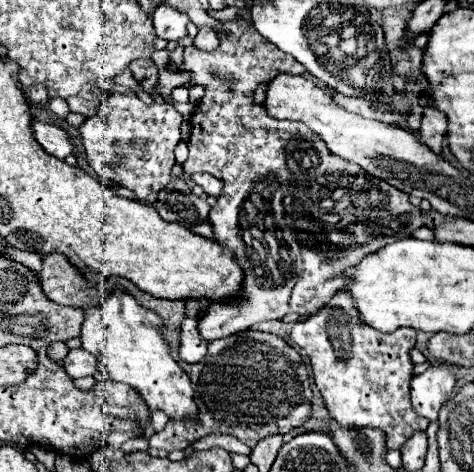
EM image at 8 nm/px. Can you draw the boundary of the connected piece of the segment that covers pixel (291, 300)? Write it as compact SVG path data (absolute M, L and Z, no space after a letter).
M242 20L224 22L222 28L228 36L220 36L222 44L218 50L202 52L188 46L184 50L182 66L182 70L194 72L192 82L202 84L208 90L190 120L190 156L182 168L184 172L208 172L224 180L222 196L216 206L212 206L210 220L216 242L232 250L244 272L240 294L234 300L212 302L206 316L200 318L200 334L206 340L226 338L248 330L256 322L280 320L290 312L300 316L316 314L340 288L344 288L344 284L350 282L346 280L348 268L354 268L364 256L386 244L410 238L416 228L424 226L422 210L412 206L404 192L364 172L358 164L328 152L324 140L320 140L314 132L308 132L304 124L270 118L264 112L264 106L254 102L255 90L280 72L304 74L304 66L272 42L264 40L264 36L246 26Z

